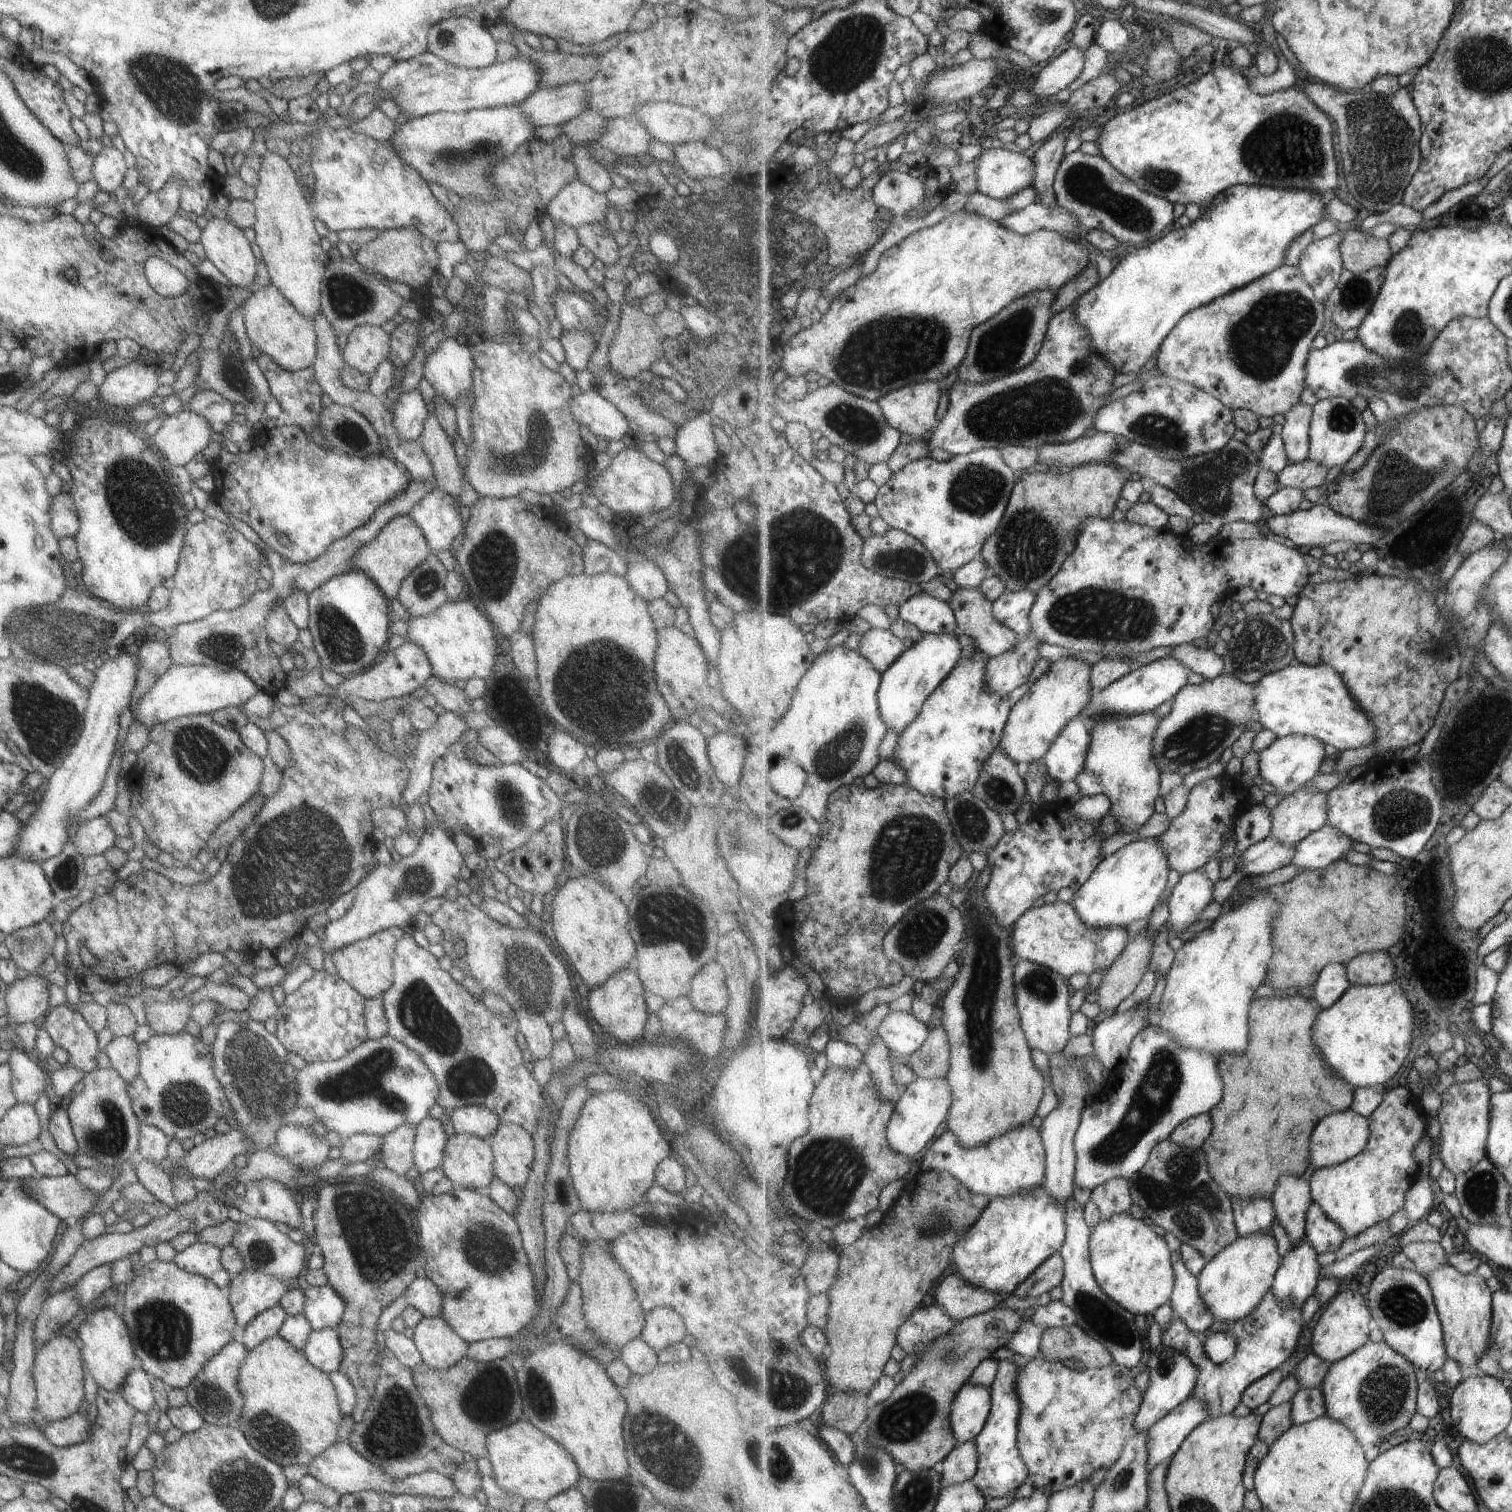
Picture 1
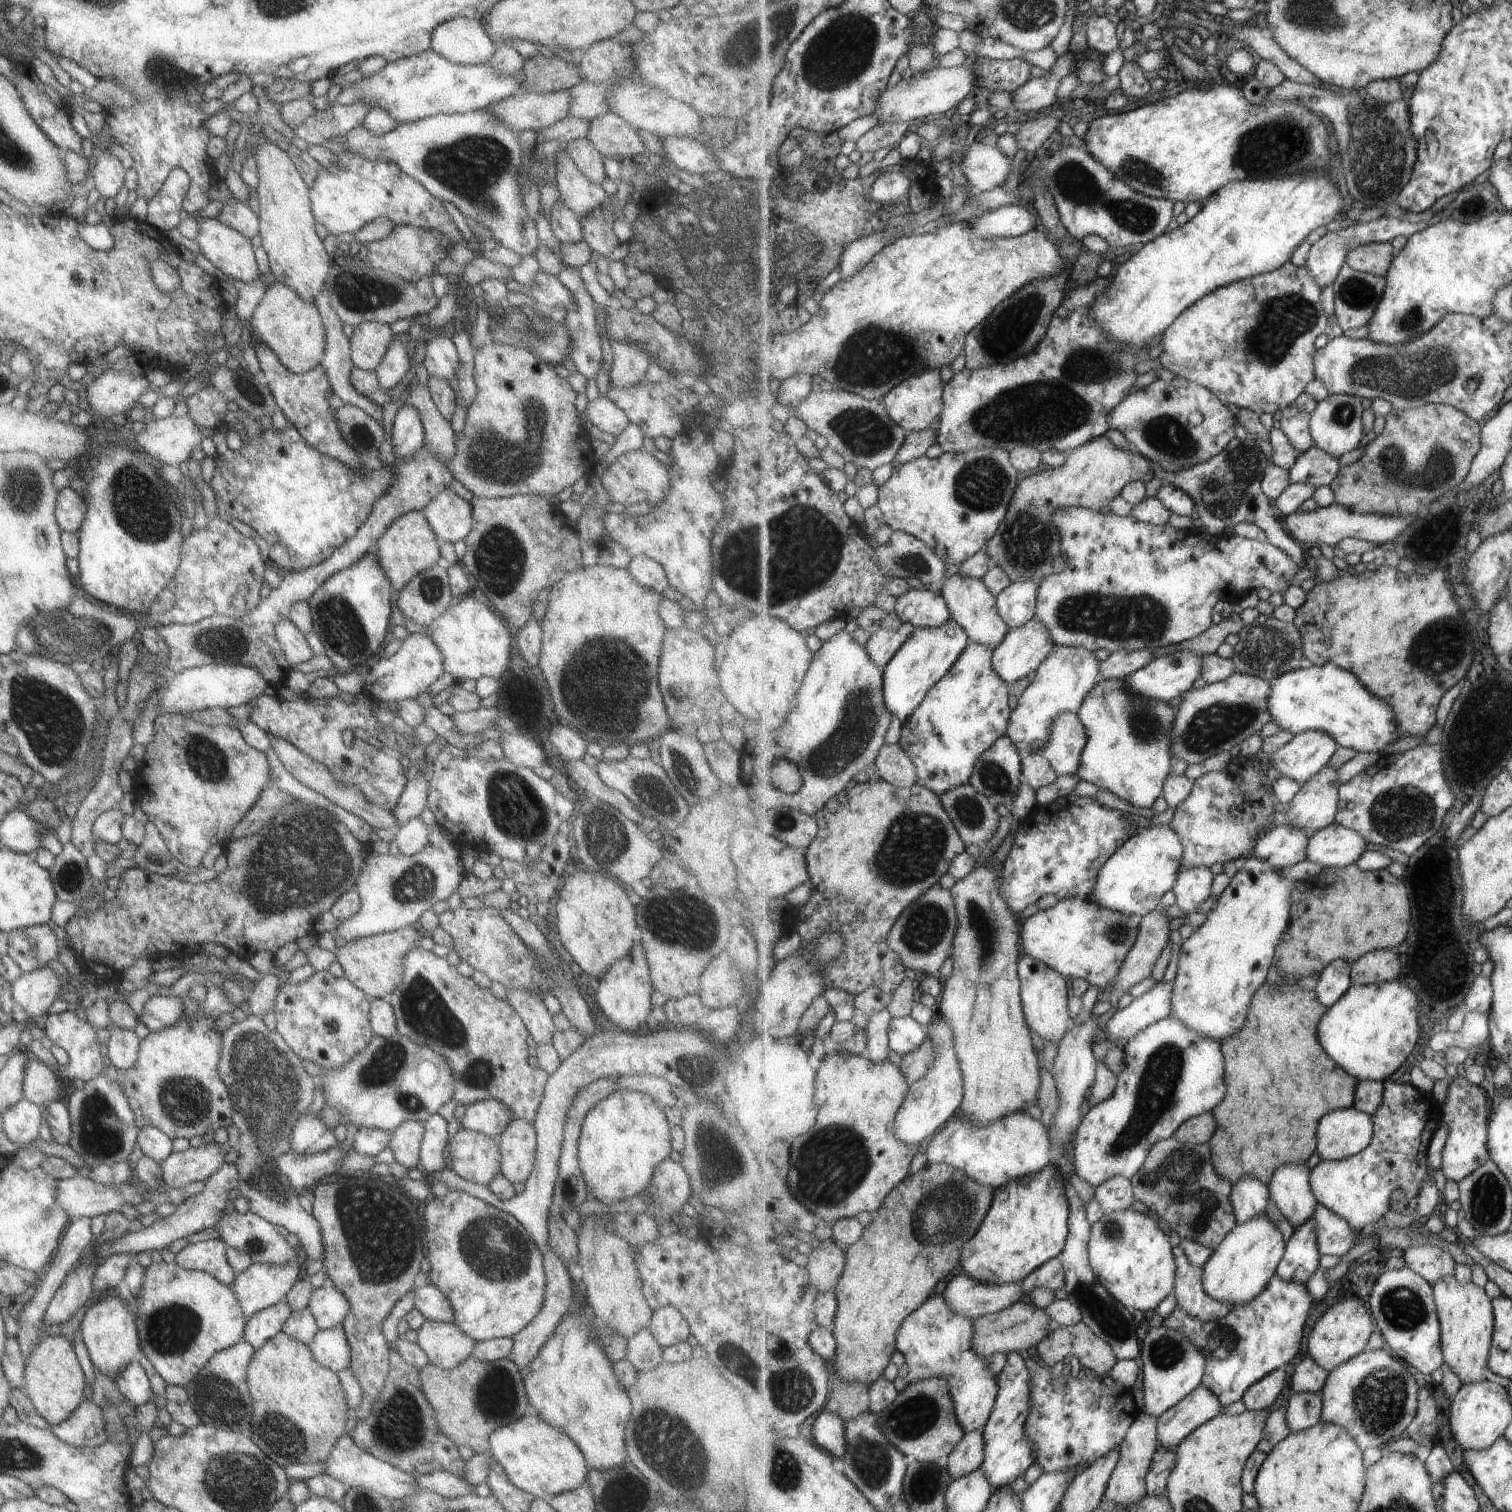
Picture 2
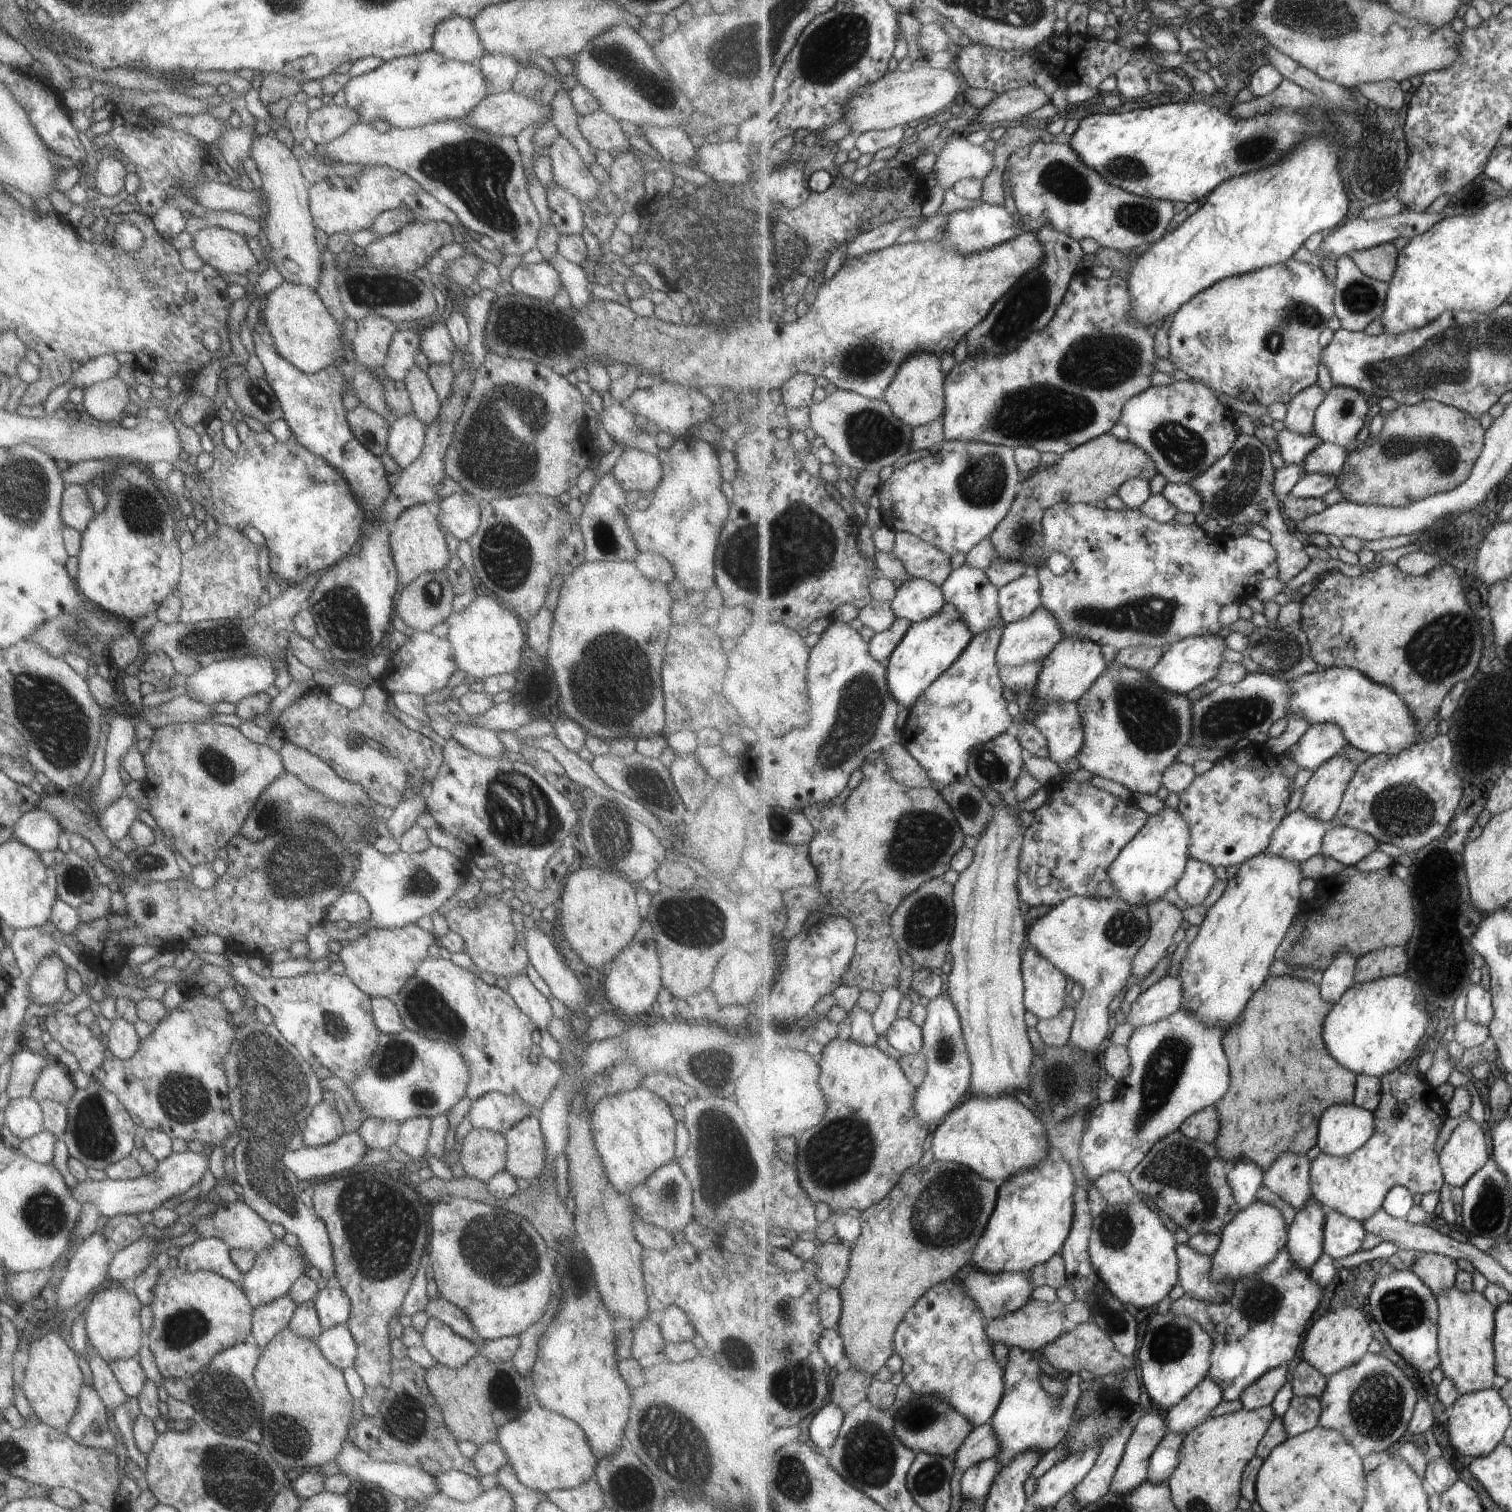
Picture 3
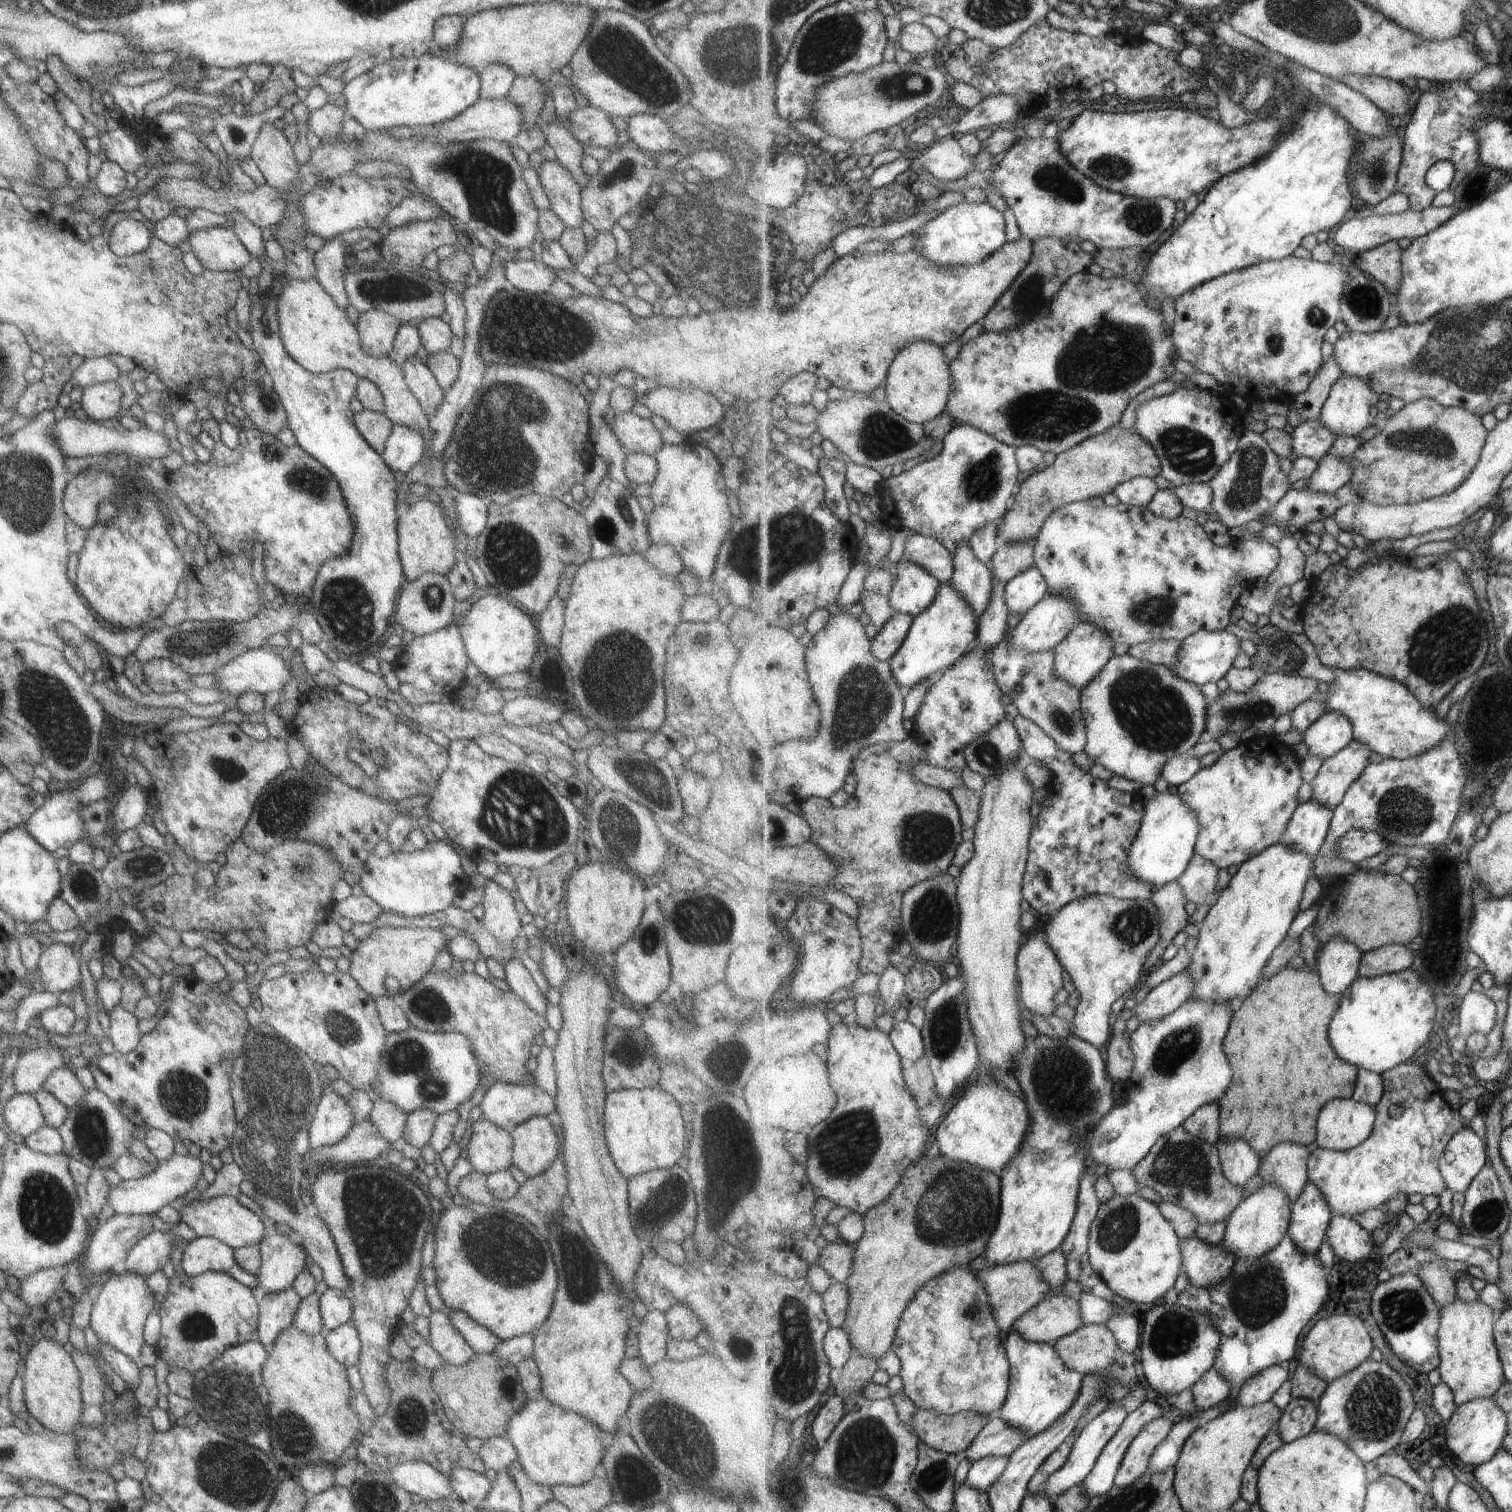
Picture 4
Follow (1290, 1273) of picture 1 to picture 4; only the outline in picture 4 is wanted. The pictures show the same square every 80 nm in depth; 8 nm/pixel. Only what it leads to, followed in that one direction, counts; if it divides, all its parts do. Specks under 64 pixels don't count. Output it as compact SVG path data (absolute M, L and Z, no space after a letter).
M1307 1184L1292 1208L1288 1235L1307 1256L1317 1256L1329 1229L1333 1212L1315 1184Z

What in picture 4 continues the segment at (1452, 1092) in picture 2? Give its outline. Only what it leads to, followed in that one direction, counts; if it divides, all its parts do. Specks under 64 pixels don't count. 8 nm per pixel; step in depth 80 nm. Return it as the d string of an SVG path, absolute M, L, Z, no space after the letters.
M1463 1128L1447 1144L1440 1159L1440 1170L1453 1194L1464 1194L1488 1164L1486 1140L1479 1138L1471 1128Z

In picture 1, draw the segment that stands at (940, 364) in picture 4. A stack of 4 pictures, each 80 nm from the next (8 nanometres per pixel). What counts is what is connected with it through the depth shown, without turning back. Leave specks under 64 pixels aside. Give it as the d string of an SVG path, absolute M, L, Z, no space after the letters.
M940 382L911 384L881 398L878 404L891 428L912 438L925 438L940 424L937 410L941 389Z

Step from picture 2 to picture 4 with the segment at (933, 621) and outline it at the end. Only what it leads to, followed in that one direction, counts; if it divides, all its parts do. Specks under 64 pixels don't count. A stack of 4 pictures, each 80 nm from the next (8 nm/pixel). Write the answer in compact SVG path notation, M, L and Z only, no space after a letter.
M902 557L894 576L895 586L889 598L896 612L917 618L935 602L941 584L919 564Z

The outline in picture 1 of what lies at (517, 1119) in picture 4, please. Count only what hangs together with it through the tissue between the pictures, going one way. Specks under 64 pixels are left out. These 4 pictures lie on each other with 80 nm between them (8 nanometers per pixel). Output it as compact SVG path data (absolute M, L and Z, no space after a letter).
M467 1106L452 1109L447 1112L449 1114L452 1134L469 1134L469 1136L477 1136L477 1138L484 1138L488 1136L497 1124L497 1116L493 1112L489 1112L487 1108L477 1106Z

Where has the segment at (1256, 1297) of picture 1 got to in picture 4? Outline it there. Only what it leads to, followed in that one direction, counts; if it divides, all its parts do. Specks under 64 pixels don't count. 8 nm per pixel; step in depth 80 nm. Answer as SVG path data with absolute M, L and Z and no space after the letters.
M1265 1182L1261 1188L1253 1192L1253 1195L1245 1198L1229 1218L1222 1241L1227 1252L1233 1252L1235 1260L1245 1260L1245 1258L1259 1258L1265 1252L1271 1252L1273 1248L1277 1248L1289 1233L1292 1220L1292 1208L1289 1208L1291 1202L1289 1194L1283 1188L1279 1188L1277 1184Z

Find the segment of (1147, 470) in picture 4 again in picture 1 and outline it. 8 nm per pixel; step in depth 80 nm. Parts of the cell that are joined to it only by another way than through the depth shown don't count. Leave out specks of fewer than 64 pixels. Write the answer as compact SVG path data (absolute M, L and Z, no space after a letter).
M1107 462L1083 464L1079 468L1073 468L1067 473L1060 474L1022 473L1011 498L1009 498L1008 509L1005 512L1004 520L1001 520L1000 528L997 528L997 531L989 536L988 543L985 544L981 554L983 560L1005 582L1006 590L1019 592L1023 588L1029 588L1031 592L1039 594L1057 576L1065 564L1065 560L1068 560L1069 556L1073 554L1073 550L1077 548L1083 520L1091 520L1091 518L1109 520L1113 510L1117 509L1115 506L1117 500L1122 498L1125 484L1132 479L1133 472L1131 470L1119 468L1119 466L1107 464Z

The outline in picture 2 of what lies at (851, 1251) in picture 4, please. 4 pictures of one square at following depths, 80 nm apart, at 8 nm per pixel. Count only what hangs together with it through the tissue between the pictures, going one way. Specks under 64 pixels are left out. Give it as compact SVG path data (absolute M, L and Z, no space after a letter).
M835 1242L815 1243L808 1256L809 1278L819 1292L835 1290L845 1272L845 1252Z

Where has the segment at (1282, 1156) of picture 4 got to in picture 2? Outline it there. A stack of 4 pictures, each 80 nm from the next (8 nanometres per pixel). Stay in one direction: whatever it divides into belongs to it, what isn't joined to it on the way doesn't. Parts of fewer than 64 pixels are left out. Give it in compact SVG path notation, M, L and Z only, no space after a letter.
M1307 1164L1281 1166L1268 1188L1277 1208L1291 1220L1293 1228L1299 1228L1313 1217L1318 1202L1312 1192Z

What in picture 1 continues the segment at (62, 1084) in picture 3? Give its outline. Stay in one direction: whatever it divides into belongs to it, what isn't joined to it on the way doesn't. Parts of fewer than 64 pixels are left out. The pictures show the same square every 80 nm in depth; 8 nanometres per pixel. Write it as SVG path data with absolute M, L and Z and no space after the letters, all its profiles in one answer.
M11 1046L9 1056L9 1086L17 1104L33 1105L47 1086L48 1070L43 1071L37 1060L29 1058L23 1050Z

